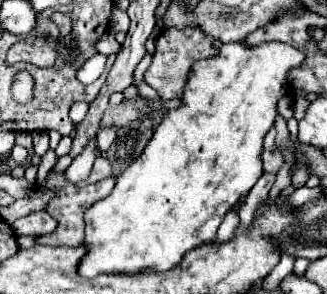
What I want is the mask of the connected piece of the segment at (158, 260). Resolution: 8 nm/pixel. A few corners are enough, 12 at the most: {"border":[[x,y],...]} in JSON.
{"border":[[282,42],[194,62],[80,274],[166,272],[262,176]]}

